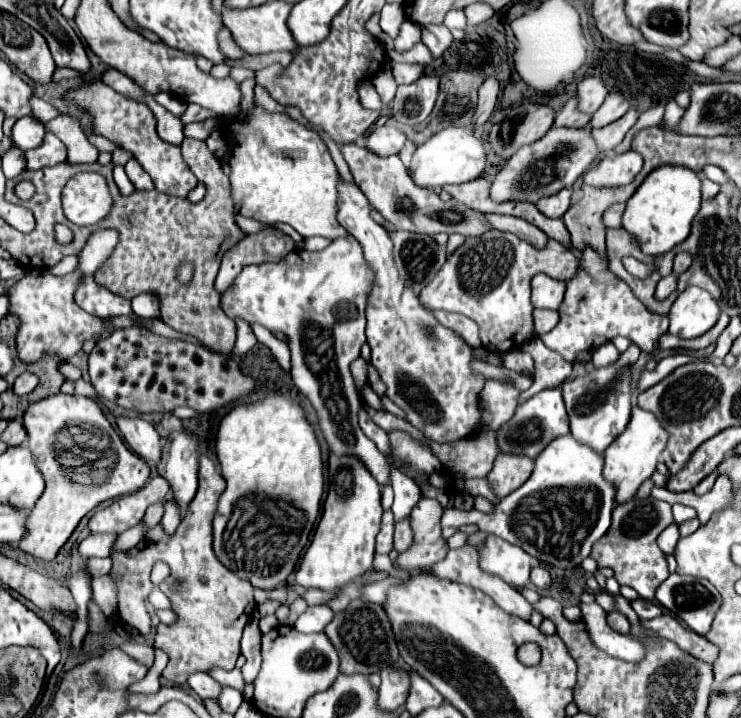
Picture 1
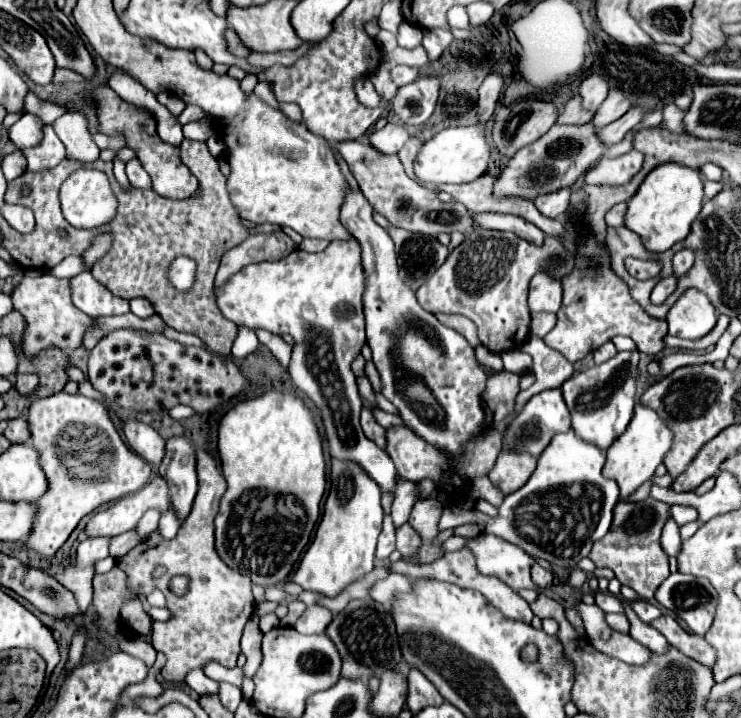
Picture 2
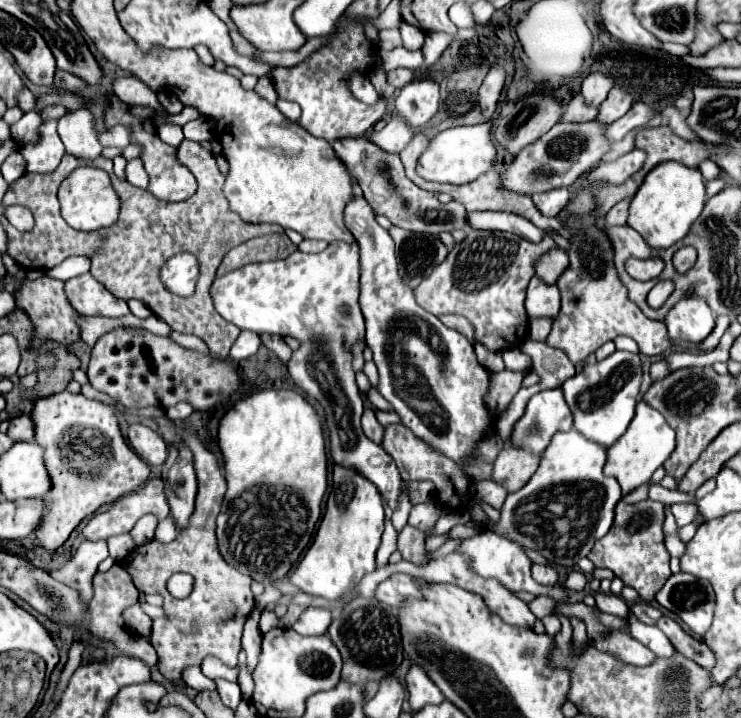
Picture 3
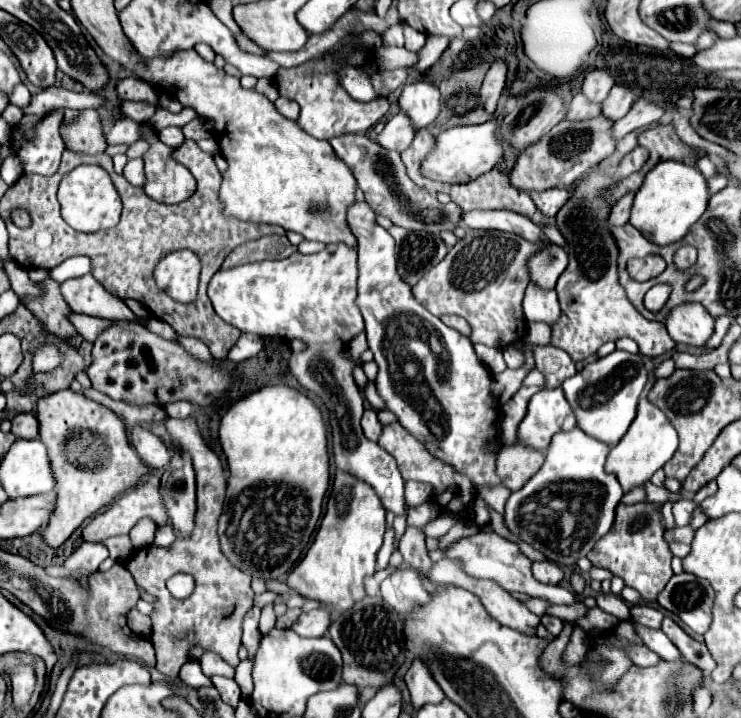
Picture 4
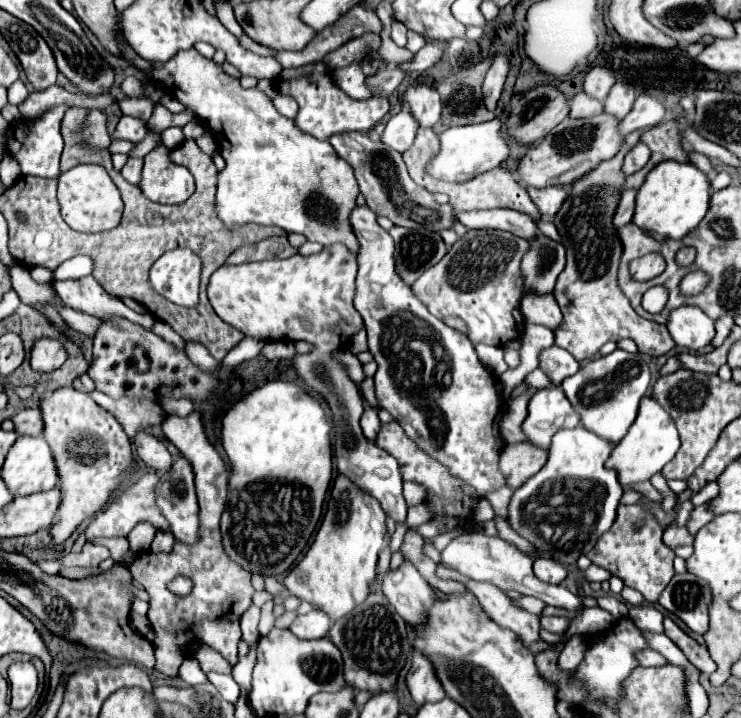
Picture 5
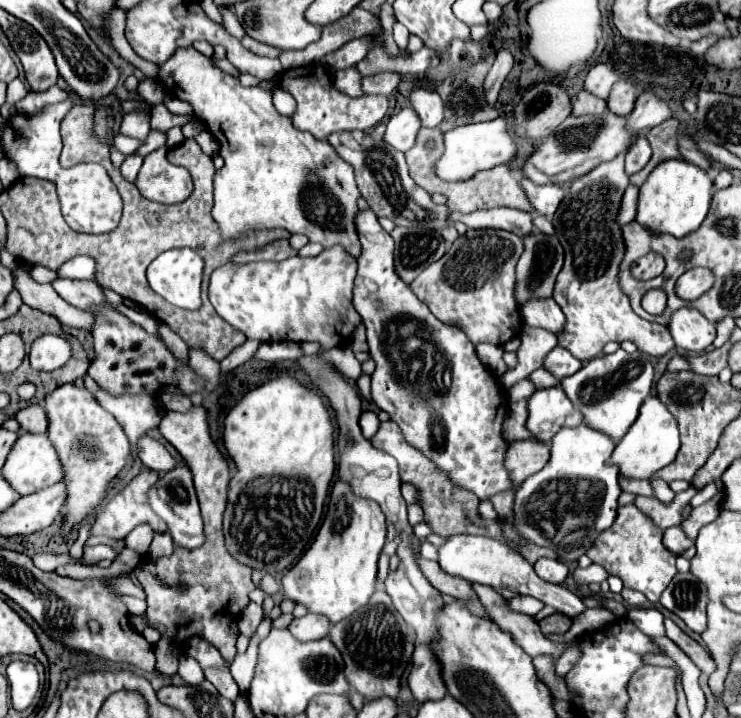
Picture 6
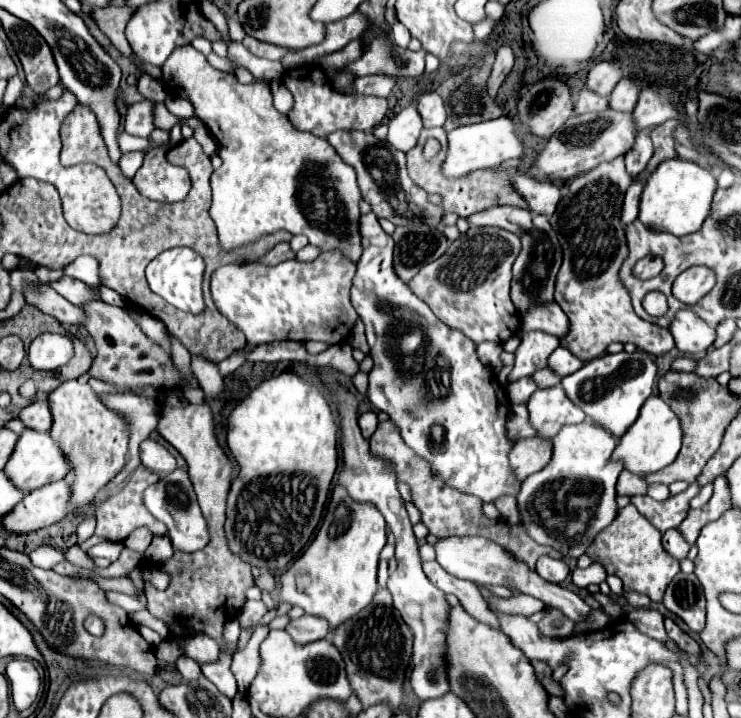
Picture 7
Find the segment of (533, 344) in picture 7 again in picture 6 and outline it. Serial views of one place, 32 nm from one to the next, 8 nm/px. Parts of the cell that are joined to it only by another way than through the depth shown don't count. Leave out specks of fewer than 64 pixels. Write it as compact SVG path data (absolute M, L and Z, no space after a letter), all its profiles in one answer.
M528 328L522 332L522 344L518 348L518 364L502 376L502 386L508 390L516 380L530 376L534 370L544 368L544 356L558 346L558 338L552 332L544 332L542 328Z

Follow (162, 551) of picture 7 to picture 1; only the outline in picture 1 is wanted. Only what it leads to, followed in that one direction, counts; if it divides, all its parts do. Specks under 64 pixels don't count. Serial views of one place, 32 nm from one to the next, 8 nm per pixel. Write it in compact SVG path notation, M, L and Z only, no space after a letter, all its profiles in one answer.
M170 496L168 508L164 508L164 516L162 516L160 524L162 524L162 528L164 528L166 534L174 534L176 528L178 528L178 524L180 524L180 520L182 520L180 518L180 510L176 508L176 504L172 504L172 496Z

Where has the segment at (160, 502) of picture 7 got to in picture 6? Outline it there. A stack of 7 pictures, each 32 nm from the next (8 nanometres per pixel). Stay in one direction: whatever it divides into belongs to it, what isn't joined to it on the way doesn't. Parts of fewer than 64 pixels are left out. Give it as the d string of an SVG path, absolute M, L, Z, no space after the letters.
M178 464L172 472L164 474L148 490L148 504L154 510L154 514L160 516L168 524L168 532L170 532L176 546L186 548L186 550L194 550L206 542L204 522L202 522L202 514L198 508L198 500L196 500L196 492L194 492L194 484L192 484L192 476L190 476L188 466Z

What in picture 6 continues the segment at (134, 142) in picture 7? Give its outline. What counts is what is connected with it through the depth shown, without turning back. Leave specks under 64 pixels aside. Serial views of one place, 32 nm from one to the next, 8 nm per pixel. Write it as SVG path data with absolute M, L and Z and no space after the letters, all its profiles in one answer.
M116 134L116 148L118 148L122 154L132 154L132 152L136 152L142 144L144 144L144 140L128 138L128 136L124 136L124 134Z

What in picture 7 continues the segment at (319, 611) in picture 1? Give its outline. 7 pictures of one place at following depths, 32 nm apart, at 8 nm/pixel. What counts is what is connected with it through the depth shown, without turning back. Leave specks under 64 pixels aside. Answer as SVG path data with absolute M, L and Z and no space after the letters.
M300 616L296 620L290 620L290 624L284 628L292 640L296 644L310 644L310 642L316 642L316 640L322 640L330 634L330 628L328 624L324 624L324 620L316 618L316 616Z

